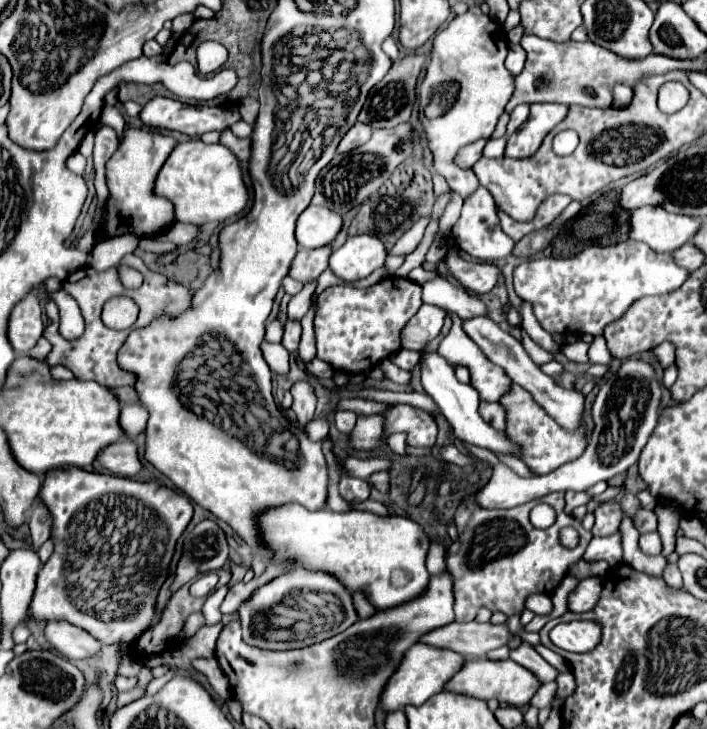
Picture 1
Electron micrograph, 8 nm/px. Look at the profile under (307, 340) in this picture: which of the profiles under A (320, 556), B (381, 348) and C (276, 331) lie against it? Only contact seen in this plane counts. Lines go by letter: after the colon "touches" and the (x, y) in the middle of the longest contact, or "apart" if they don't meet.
A: apart
B: touches (313, 330)
C: apart

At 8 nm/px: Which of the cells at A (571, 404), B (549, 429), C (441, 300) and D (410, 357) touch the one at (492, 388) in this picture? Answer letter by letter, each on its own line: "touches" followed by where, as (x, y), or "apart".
A: touches (484, 353)
B: touches (506, 392)
C: touches (455, 314)
D: apart

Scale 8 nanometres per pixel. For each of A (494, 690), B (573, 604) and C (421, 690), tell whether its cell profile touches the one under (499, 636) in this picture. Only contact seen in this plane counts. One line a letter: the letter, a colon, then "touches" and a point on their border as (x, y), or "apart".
A: touches (476, 658)
B: apart
C: touches (443, 648)

